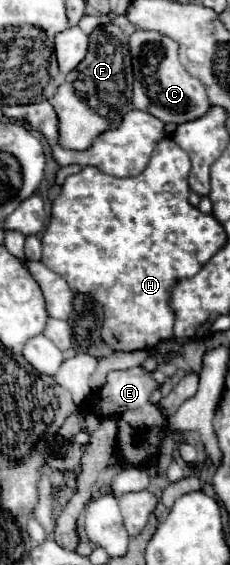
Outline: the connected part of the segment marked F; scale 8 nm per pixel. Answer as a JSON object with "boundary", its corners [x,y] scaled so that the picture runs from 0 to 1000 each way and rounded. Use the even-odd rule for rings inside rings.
{"boundary":[[[491,41],[413,51],[387,62],[378,101],[283,136],[283,147],[257,150],[222,179],[257,207],[257,257],[283,264],[370,267],[404,257],[413,242],[448,239],[465,228],[517,225],[535,204],[578,193],[570,154],[578,122],[552,65]]]}

